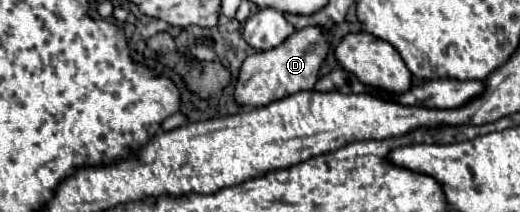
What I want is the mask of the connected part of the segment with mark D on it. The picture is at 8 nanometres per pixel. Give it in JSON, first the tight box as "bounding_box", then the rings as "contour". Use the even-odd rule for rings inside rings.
{"bounding_box":[235,25,331,107],"contour":[[[311,25],[311,27],[295,31],[279,47],[247,57],[241,67],[237,87],[235,87],[237,103],[261,107],[277,99],[283,99],[287,95],[293,95],[297,91],[311,91],[319,79],[319,69],[323,61],[327,59],[329,47],[331,47],[331,37],[329,37],[327,27]]]}

